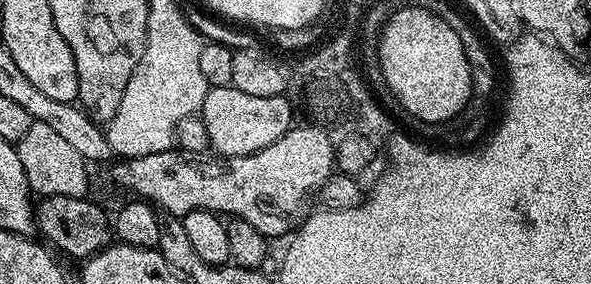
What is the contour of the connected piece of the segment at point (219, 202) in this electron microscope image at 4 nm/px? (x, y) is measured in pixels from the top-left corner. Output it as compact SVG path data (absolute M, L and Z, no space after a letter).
M312 124L293 125L291 130L274 144L262 148L257 154L247 154L237 158L222 158L205 152L195 154L183 148L173 148L150 156L138 156L117 161L112 170L112 178L124 190L133 190L135 197L147 200L164 214L173 214L183 219L195 210L210 210L221 216L241 218L246 224L254 224L269 240L280 238L283 234L291 235L300 229L308 210L308 197L315 195L320 187L328 183L337 167L331 162L331 154L337 147L333 139L318 134Z

